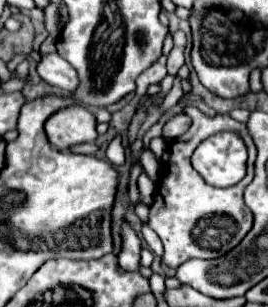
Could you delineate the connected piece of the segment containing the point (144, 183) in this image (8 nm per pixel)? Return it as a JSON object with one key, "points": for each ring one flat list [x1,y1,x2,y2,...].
{"points":[[141,171,137,183,139,183,139,191,141,191,143,203,151,205,151,199,153,199,153,193,155,193,155,181,153,181,145,171]]}

